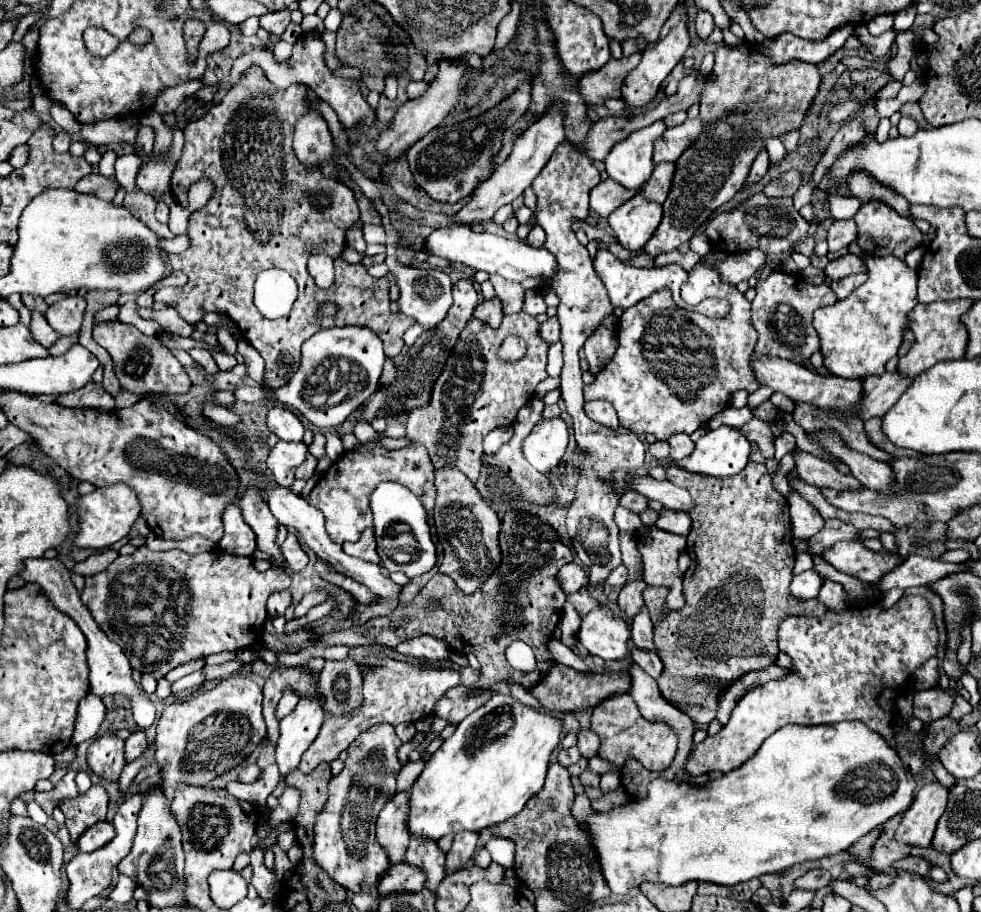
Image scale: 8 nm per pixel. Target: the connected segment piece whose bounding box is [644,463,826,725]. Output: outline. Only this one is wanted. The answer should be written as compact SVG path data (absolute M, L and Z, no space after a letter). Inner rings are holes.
M748 463L746 469L734 477L710 477L688 473L678 467L666 469L666 479L674 485L684 487L696 501L692 515L692 531L688 535L686 553L690 553L690 567L684 573L684 597L686 605L682 611L662 615L662 603L666 601L668 589L646 587L644 603L650 609L654 621L654 635L658 655L664 671L656 681L662 697L684 711L694 723L708 725L716 717L718 693L728 687L740 675L752 669L764 669L774 663L778 655L778 625L784 617L792 615L822 615L826 607L816 601L798 601L792 597L788 585L792 581L794 567L794 545L788 519L788 501L774 491L768 469L760 463Z

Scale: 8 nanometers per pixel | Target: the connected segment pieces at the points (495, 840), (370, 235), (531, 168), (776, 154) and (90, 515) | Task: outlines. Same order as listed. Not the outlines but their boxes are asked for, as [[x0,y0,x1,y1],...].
[[486,837,514,869],[364,225,386,243],[454,103,564,225],[766,140,787,166],[72,485,140,549]]

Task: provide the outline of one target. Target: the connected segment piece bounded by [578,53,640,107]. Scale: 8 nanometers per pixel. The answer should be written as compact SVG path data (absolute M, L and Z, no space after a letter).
M640 53L630 55L628 59L622 57L620 61L610 59L600 71L592 71L582 75L578 83L578 91L588 107L602 105L606 99L620 99L620 89L624 77L638 65Z

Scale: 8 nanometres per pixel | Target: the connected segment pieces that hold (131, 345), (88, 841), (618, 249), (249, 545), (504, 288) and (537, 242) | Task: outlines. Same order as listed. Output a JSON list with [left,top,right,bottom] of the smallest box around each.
[[94,321,192,393],[78,821,114,853],[598,242,644,260],[218,505,256,557],[490,275,524,313],[526,223,544,247]]

